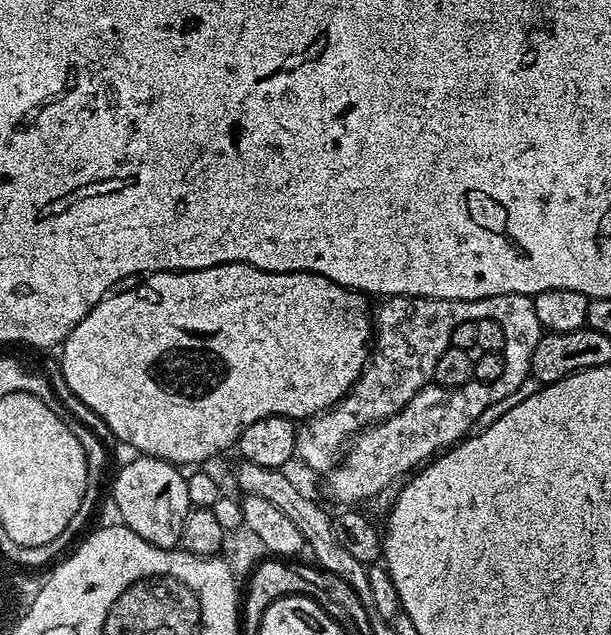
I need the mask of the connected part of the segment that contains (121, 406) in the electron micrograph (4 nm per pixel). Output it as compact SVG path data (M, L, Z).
M219 264L218 266L210 266L209 268L194 268L191 272L153 272L145 275L137 288L128 288L125 292L121 290L113 291L98 302L98 306L94 306L94 310L90 310L90 314L86 314L86 318L82 318L82 322L78 322L78 326L74 326L71 334L64 339L60 352L60 372L64 375L64 384L93 412L96 416L104 419L104 424L121 440L124 444L129 444L132 448L137 448L137 453L146 456L157 456L160 460L168 460L173 466L184 466L180 464L196 464L192 466L200 466L203 460L208 460L211 456L216 456L219 452L224 452L228 447L235 445L240 439L242 430L246 430L246 426L251 426L253 422L258 422L258 418L266 418L267 416L285 416L287 420L295 420L303 422L310 416L319 416L321 412L327 412L329 408L334 407L340 399L346 395L354 386L354 382L362 374L365 364L368 362L370 355L370 345L374 340L374 316L368 312L369 297L363 292L355 292L352 288L343 288L338 286L338 282L330 282L330 278L322 278L318 274L310 274L309 272L267 272L261 268L255 268L249 264Z

